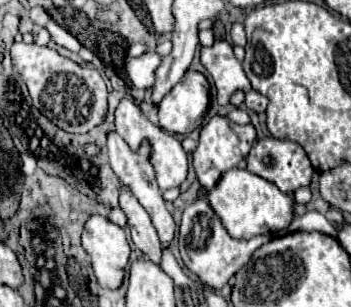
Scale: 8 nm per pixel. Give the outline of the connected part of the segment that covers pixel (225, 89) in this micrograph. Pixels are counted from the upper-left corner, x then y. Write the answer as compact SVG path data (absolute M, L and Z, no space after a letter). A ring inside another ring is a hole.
M215 41L211 47L201 45L201 63L211 73L217 87L217 103L229 105L229 99L235 91L249 91L251 83L243 73L241 63L233 55L229 41Z

